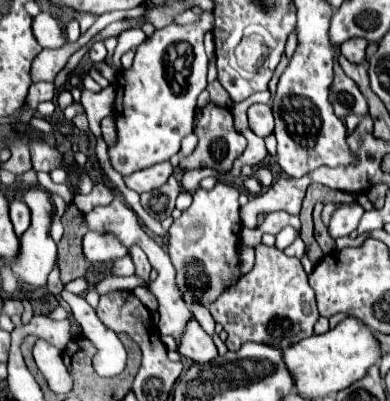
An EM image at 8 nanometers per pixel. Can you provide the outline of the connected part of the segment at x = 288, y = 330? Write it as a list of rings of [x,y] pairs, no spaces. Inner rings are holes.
[[[259,243],[255,247],[255,267],[251,269],[249,275],[241,277],[233,287],[227,287],[211,305],[209,311],[217,323],[223,325],[223,329],[229,333],[227,337],[227,347],[229,351],[239,351],[239,347],[245,341],[255,341],[255,343],[265,343],[277,349],[287,349],[295,345],[295,341],[303,337],[313,335],[313,325],[319,319],[317,311],[317,301],[315,301],[315,291],[307,283],[307,273],[301,267],[301,261],[297,257],[287,257],[283,251],[275,247],[267,247]]]

